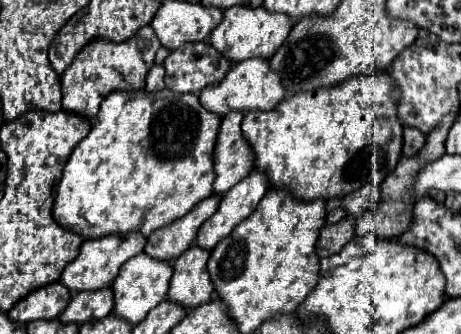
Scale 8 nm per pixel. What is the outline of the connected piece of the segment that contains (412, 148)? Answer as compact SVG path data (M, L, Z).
M404 126L404 156L414 156L426 142L426 136L424 132L420 132L418 128L412 128L412 126Z

